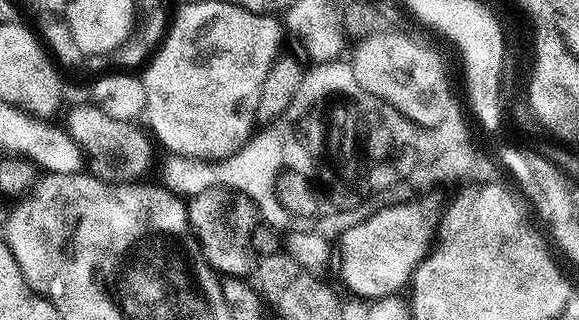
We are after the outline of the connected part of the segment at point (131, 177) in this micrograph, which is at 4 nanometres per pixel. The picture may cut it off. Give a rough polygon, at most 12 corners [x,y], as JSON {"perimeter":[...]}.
{"perimeter":[[92,103],[74,109],[70,138],[93,176],[134,183],[150,167],[151,138]]}

